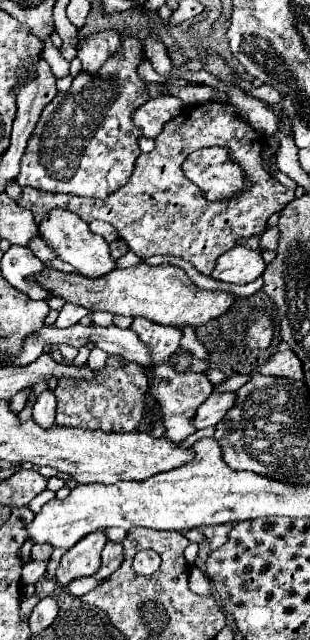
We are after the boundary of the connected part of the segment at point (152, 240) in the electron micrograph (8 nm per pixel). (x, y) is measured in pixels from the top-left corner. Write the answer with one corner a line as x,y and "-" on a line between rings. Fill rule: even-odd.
208,101
198,103
196,107
186,105
182,113
164,125
162,133
154,141
156,149
142,153
136,159
136,167
128,183
110,193
110,197
104,201
22,187
16,203
32,211
36,225
40,225
52,209
68,209
86,223
92,219
102,219
118,231
130,251
134,251
138,257
144,259
150,255
174,255
192,263
202,275
210,275
214,271
216,259
222,253
234,249
240,239
262,235
270,215
278,213
282,205
294,199
294,191
272,179
264,169
262,151
266,147
266,137
258,137
258,133
238,117
232,103
-
214,145
228,147
230,157
242,167
248,183
248,187
238,191
234,197
222,201
206,201
204,193
190,179
186,179
182,171
184,159
192,151

